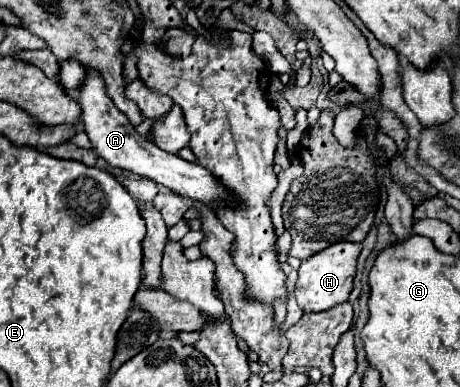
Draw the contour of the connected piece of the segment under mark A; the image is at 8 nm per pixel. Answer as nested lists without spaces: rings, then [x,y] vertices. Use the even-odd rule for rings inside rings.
[[[86,69],[86,77],[78,89],[78,101],[82,105],[82,121],[84,121],[86,133],[90,137],[90,143],[92,143],[94,151],[108,165],[132,171],[132,173],[142,175],[142,177],[148,177],[148,179],[156,181],[158,185],[164,185],[166,189],[170,189],[182,197],[196,199],[196,201],[202,201],[206,205],[212,205],[212,207],[226,203],[226,201],[232,201],[232,197],[226,193],[226,189],[216,181],[216,177],[208,169],[204,169],[196,163],[188,163],[188,161],[180,159],[178,155],[164,153],[152,141],[144,139],[132,127],[128,117],[116,109],[114,101],[106,93],[104,77],[100,77],[94,69]]]

